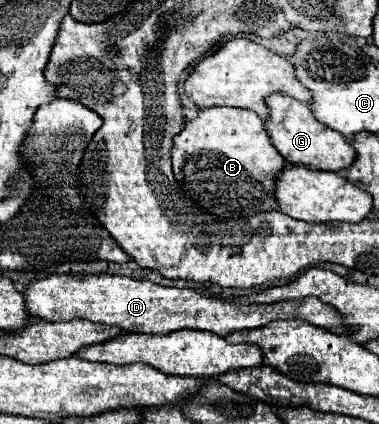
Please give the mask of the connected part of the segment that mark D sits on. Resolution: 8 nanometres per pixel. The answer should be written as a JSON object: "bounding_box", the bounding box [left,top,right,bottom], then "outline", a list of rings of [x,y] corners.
{"bounding_box":[25,274,347,336],"outline":[[[51,274],[27,284],[25,306],[31,316],[39,316],[47,322],[69,322],[73,318],[83,318],[89,322],[99,322],[107,326],[119,326],[123,332],[143,332],[143,334],[169,334],[173,330],[193,328],[207,330],[217,336],[227,336],[235,330],[249,330],[265,326],[273,320],[305,320],[313,326],[347,336],[347,328],[341,328],[341,314],[329,308],[317,298],[283,300],[277,304],[233,304],[229,300],[219,300],[205,296],[201,290],[189,288],[167,288],[153,284],[149,280],[133,280],[127,276],[111,274]]]}

